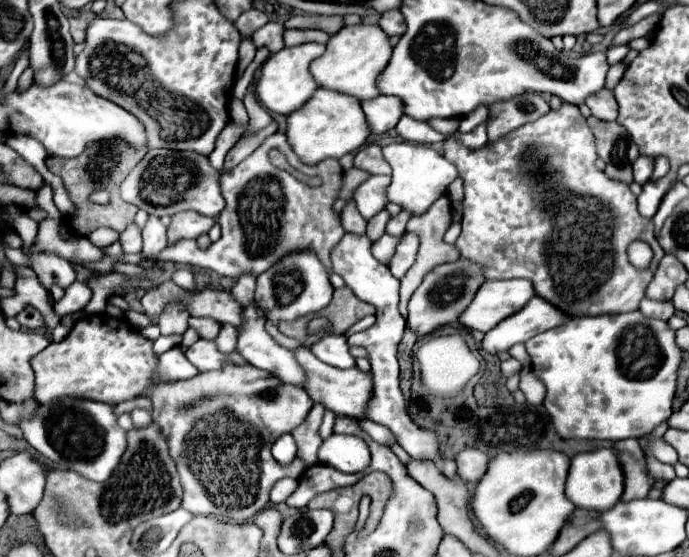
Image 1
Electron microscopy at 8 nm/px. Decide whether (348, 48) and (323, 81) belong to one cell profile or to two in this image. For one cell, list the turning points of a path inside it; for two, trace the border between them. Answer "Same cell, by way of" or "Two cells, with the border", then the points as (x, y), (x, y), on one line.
Same cell, by way of (338, 69)

